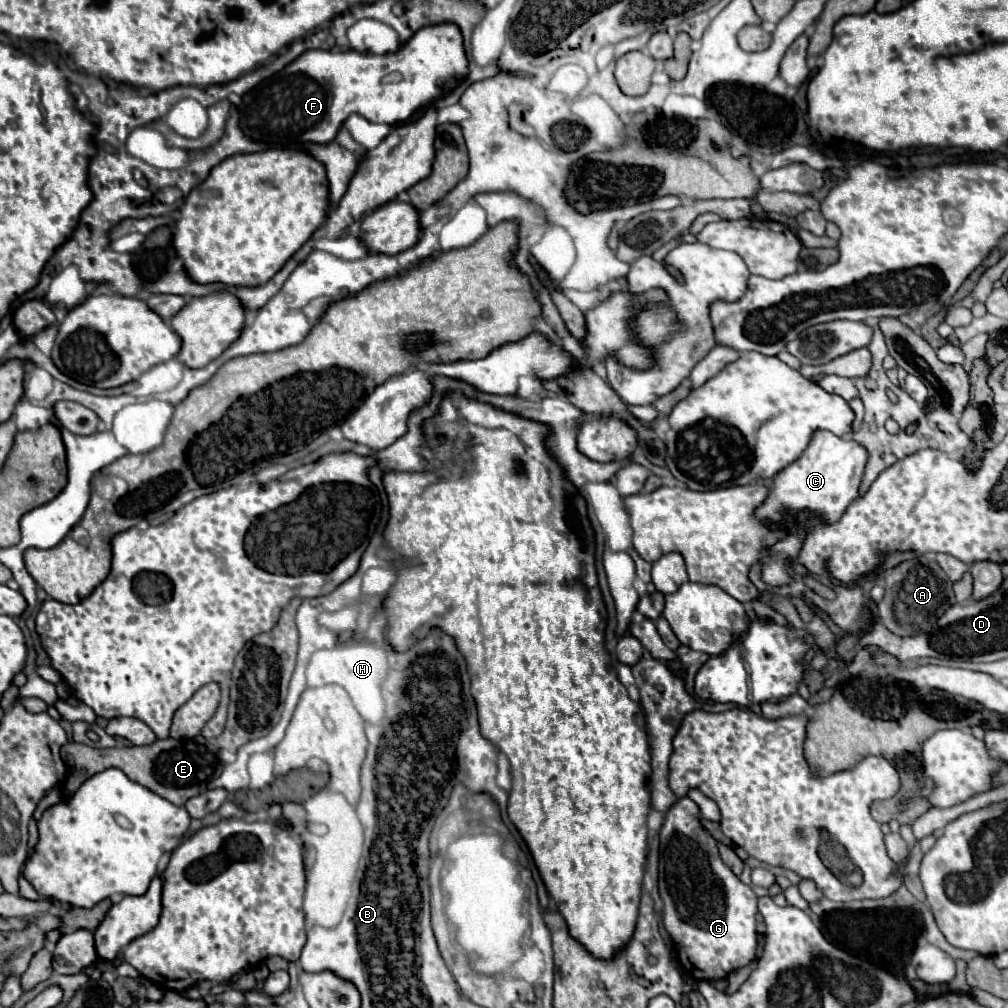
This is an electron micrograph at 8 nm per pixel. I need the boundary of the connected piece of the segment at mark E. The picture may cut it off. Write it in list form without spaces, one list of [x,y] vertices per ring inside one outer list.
[[[167,737],[163,741],[157,739],[155,743],[145,747],[115,747],[115,749],[93,749],[83,743],[71,741],[61,747],[61,757],[65,757],[65,763],[69,765],[69,773],[63,783],[67,797],[71,797],[83,785],[83,781],[93,777],[95,773],[101,773],[103,769],[109,767],[117,767],[131,781],[147,787],[149,791],[171,801],[173,805],[183,807],[191,797],[205,793],[209,783],[221,773],[219,749],[213,745],[213,741],[207,741],[203,737],[195,739]]]

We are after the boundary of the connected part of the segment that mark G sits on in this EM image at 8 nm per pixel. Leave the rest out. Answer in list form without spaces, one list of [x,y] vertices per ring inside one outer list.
[[[687,795],[679,797],[665,813],[659,839],[659,895],[663,901],[663,925],[675,943],[681,967],[697,981],[715,981],[749,965],[755,959],[759,945],[755,929],[757,895],[721,861],[717,841],[701,825],[699,805]]]

